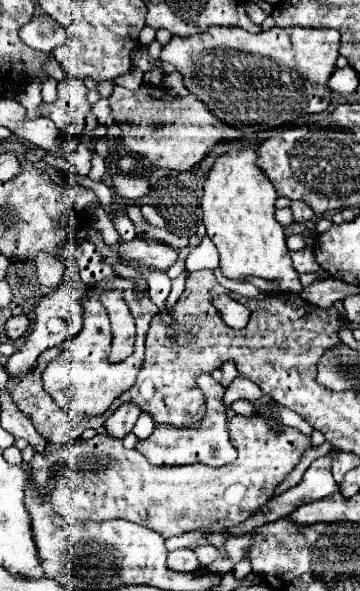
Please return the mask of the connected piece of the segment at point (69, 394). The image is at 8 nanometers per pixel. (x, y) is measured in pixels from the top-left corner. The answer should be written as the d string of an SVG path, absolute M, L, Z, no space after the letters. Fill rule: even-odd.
M115 278L115 280L103 280L97 282L91 288L91 296L87 296L87 308L85 308L85 316L83 316L83 330L75 336L71 336L71 340L67 340L63 346L63 354L53 360L45 372L43 372L43 386L45 390L53 396L53 400L71 414L85 414L85 416L97 416L103 414L109 404L121 396L125 390L129 390L135 380L139 370L143 368L143 350L145 350L145 334L149 328L151 318L157 314L157 306L149 300L149 296L145 294L141 302L135 300L135 286L131 280L127 278ZM103 290L121 290L125 296L125 302L135 318L135 326L137 326L137 338L135 338L135 352L125 358L119 364L109 364L107 356L109 356L109 346L111 346L111 326L109 326L109 318L107 318L107 310L101 304L101 292Z

